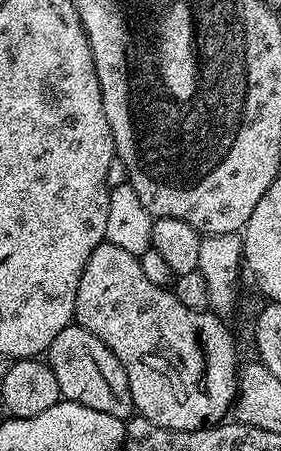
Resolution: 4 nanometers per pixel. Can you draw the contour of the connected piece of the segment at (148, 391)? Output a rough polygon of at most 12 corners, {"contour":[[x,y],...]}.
{"contour":[[104,240],[75,321],[134,410],[186,433],[237,399],[234,330]]}

